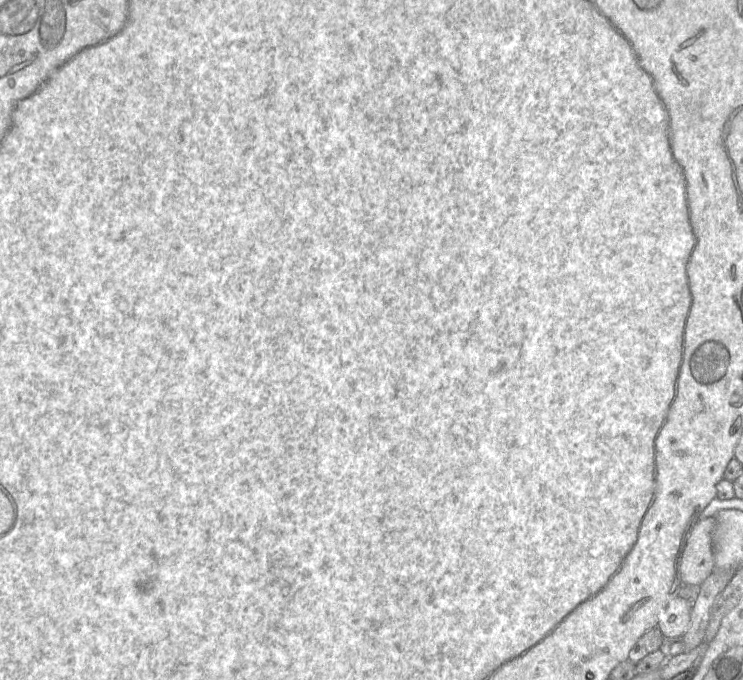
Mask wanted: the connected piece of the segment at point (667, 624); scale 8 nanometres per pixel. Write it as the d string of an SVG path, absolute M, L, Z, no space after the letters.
M679 596L667 603L657 623L665 639L683 637L690 624L692 603Z

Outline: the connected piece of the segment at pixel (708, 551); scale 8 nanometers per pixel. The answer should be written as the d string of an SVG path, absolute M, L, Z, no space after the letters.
M707 517L700 519L689 531L679 558L679 578L682 585L700 586L715 570L715 527L715 517Z

